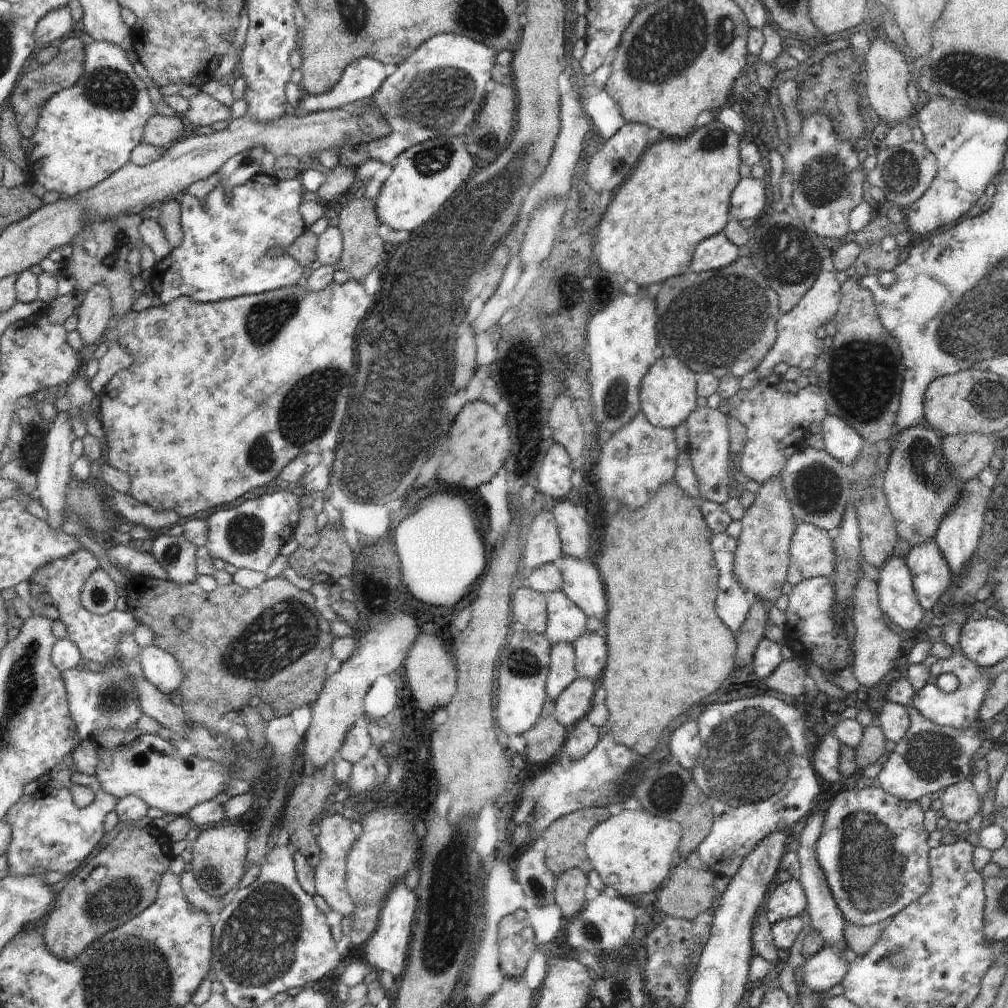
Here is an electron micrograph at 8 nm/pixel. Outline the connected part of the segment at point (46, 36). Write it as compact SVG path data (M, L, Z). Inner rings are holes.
M66 6L50 11L38 21L33 34L37 45L50 45L50 42L64 38L70 32L75 23L70 10L71 6Z

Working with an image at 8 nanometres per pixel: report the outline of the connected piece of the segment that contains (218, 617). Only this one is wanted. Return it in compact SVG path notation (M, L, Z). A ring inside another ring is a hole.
M284 575L270 578L262 584L254 588L254 590L244 589L238 586L238 584L231 583L228 586L218 585L216 590L212 592L204 592L196 583L184 584L184 586L148 586L148 594L136 594L135 598L128 595L128 606L131 609L132 615L135 620L142 625L148 626L152 632L154 632L154 642L157 648L164 650L166 653L172 654L176 661L180 660L180 667L184 674L183 682L180 682L178 690L182 696L182 712L188 716L188 726L204 726L210 730L210 734L214 736L217 733L217 723L229 712L240 712L247 706L257 702L263 702L268 705L274 712L275 717L282 717L290 715L294 710L301 706L308 706L315 703L322 691L324 682L326 680L326 668L329 660L332 658L331 652L332 642L334 637L331 632L331 625L320 616L320 612L316 610L314 606L315 596L311 595L308 591L299 590L294 584L291 584ZM176 616L185 616L190 621L190 629L188 631L180 631L177 629L173 622L173 618ZM272 630L276 632L276 636L280 640L272 640Z

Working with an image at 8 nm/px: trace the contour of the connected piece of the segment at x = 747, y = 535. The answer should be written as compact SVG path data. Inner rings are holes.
M779 476L766 481L757 497L741 518L742 532L737 538L733 560L733 576L750 596L758 597L769 608L782 595L782 584L787 581L790 566L789 546L798 522L785 497Z

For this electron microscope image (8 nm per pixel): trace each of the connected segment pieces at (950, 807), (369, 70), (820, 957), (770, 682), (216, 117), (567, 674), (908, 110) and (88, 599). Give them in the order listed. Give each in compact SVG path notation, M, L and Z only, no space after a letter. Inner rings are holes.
M964 779L942 790L942 812L949 821L968 822L982 806L982 800L970 779Z
M363 57L344 70L340 81L320 96L310 96L301 91L297 112L310 113L320 110L335 110L342 106L364 101L374 97L380 91L384 80L388 76L387 70L375 57Z
M823 945L811 956L802 968L803 982L813 991L824 993L840 984L849 969L851 960L849 948L840 945Z
M796 658L792 660L784 660L764 682L768 688L776 690L776 692L784 692L788 696L800 696L804 694L804 678L806 672L798 664Z
M199 91L188 98L190 106L183 119L191 129L212 126L216 122L230 121L232 110L209 94Z
M556 643L552 646L549 667L546 692L548 699L554 701L577 677L574 647L570 643Z
M880 34L870 42L863 53L863 65L866 71L866 83L863 85L863 99L865 105L871 106L876 115L884 119L888 124L905 121L913 118L914 104L908 97L906 87L910 83L907 59L900 51L889 45L886 37Z
M100 569L92 572L85 582L81 594L81 604L92 614L105 616L115 610L118 598L116 584L106 572Z

